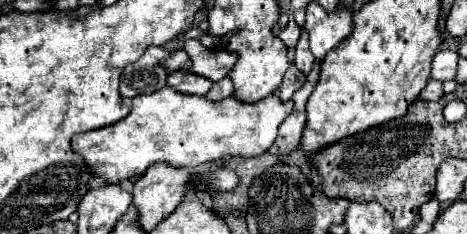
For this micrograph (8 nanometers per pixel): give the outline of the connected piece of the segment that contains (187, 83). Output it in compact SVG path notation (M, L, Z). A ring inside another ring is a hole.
M178 70L168 76L168 86L174 88L176 92L186 92L190 96L204 96L210 90L212 82L206 80L204 76L196 76L192 72Z

